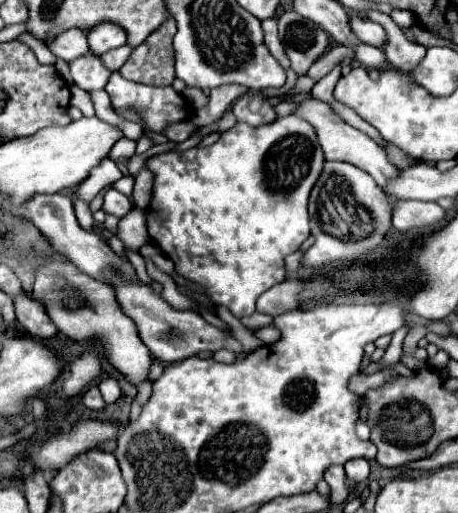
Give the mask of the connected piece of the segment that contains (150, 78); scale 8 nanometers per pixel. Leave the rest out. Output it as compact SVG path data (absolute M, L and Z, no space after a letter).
M169 17L153 31L143 45L135 47L127 63L119 69L125 79L145 85L171 85L175 81L175 51L173 51L175 21Z

